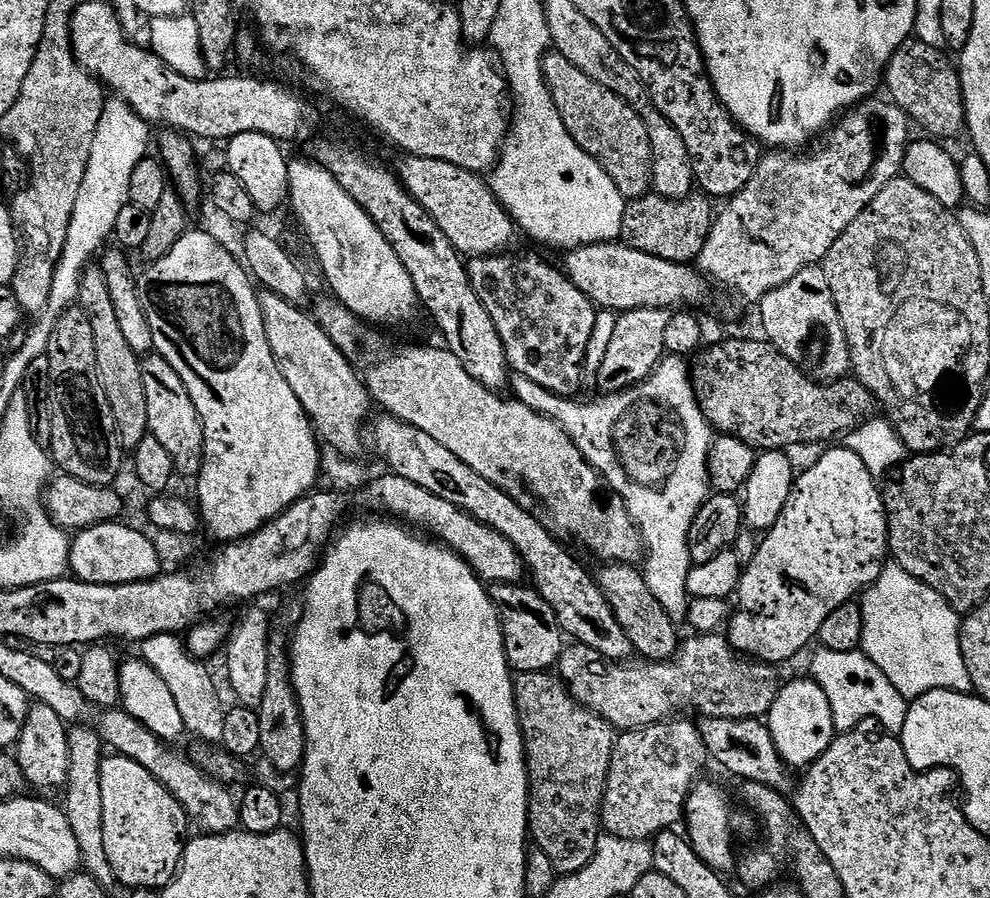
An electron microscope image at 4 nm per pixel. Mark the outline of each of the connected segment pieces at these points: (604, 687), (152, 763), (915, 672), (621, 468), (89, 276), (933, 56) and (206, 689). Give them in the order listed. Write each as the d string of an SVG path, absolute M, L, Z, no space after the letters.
M692 634L692 637L685 639L680 645L680 649L676 651L676 655L671 660L645 660L643 658L632 658L627 662L623 660L608 660L602 654L598 654L598 650L590 650L590 646L585 644L578 644L575 642L569 643L565 647L564 652L560 655L560 663L558 665L558 675L561 680L564 681L564 685L570 690L570 694L577 700L582 706L586 706L594 714L598 714L598 718L602 718L608 723L612 729L619 730L620 732L629 732L630 730L638 730L639 728L645 728L651 724L659 724L667 721L669 717L676 712L679 708L684 708L691 702L694 707L700 711L701 717L713 716L714 718L738 718L739 720L758 720L767 717L768 711L774 706L774 702L778 698L780 689L782 687L782 679L775 667L771 664L766 664L758 660L751 659L733 648L731 642L729 642L727 635L724 634Z
M108 706L101 712L104 712L100 716L100 724L98 723L101 741L107 747L109 744L112 747L109 749L115 755L130 758L138 762L138 766L146 766L146 770L150 770L150 774L154 774L154 778L162 782L169 794L184 807L189 821L200 827L197 829L208 834L219 834L233 831L239 825L240 806L237 797L232 797L232 792L228 789L231 787L201 771L190 758L175 752L172 749L175 747L169 741L158 738L150 729L142 726L138 718L124 711L123 707Z
M895 562L885 563L882 574L864 589L859 601L862 610L862 642L865 656L894 682L894 690L915 698L934 690L973 691L970 670L962 658L961 613L955 612L930 586Z
M665 355L660 364L641 384L627 388L625 392L609 392L601 400L579 404L579 399L555 396L550 390L530 382L526 374L512 372L508 377L511 395L521 400L530 410L543 416L550 416L562 425L566 434L578 446L580 453L594 466L608 486L624 499L630 518L636 523L642 541L642 571L646 586L650 586L654 598L662 602L666 614L677 622L683 621L690 599L688 575L693 563L690 558L690 526L698 510L708 501L710 481L708 469L712 454L714 429L702 414L700 404L692 389L690 364L687 359Z
M89 266L82 274L78 286L76 304L90 318L90 327L94 329L94 350L98 378L102 390L106 390L106 402L110 402L110 414L114 414L114 426L120 439L120 447L135 450L142 438L150 435L148 431L148 415L146 414L146 386L142 382L141 357L130 350L126 338L118 323L114 305L110 299L110 289L106 287L106 274L102 274L99 266Z
M909 42L902 45L896 53L892 55L892 61L884 69L883 83L888 84L887 95L891 103L897 104L899 108L908 115L909 121L920 128L925 128L927 135L932 138L939 138L948 142L951 136L956 136L965 131L964 123L964 95L960 85L960 73L948 60L944 60L945 53L939 48L931 48L919 42Z
M158 634L154 638L141 640L138 648L142 659L156 671L162 682L166 682L166 686L170 686L170 694L174 694L174 703L182 714L185 729L191 735L193 732L200 742L219 742L226 708L225 705L220 705L220 700L216 697L212 672L204 665L207 663L188 655L185 641L172 634Z

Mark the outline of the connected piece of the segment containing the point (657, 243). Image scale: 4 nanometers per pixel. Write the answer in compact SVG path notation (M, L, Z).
M649 194L646 196L639 196L637 200L629 200L624 205L624 213L622 214L622 230L620 231L620 240L626 246L630 246L634 250L642 250L642 254L654 254L654 258L666 258L666 262L674 262L675 264L692 264L699 261L702 254L702 246L706 246L706 238L712 229L712 221L714 219L714 208L712 212L713 201L703 194L693 194L685 196L683 200L667 200L665 196L658 196Z

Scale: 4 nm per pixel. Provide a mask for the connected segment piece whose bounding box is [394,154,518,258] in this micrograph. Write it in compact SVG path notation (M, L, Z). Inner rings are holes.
M407 154L399 157L400 165L395 165L394 171L400 178L406 191L415 198L419 204L438 222L442 234L450 238L450 242L457 252L465 258L483 258L503 253L512 244L512 239L518 236L516 223L512 216L498 202L498 198L492 192L491 183L481 173L471 172L462 166L454 166L454 162L446 162L438 158L422 158L421 156L409 156Z

